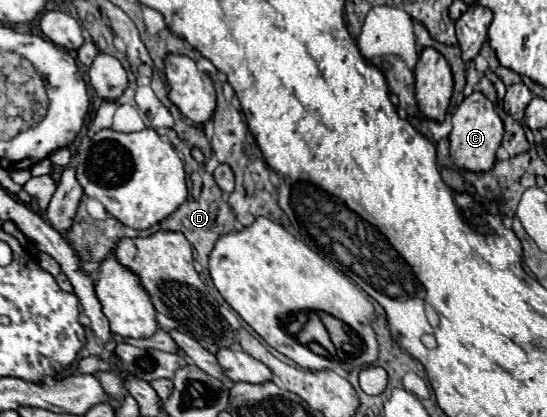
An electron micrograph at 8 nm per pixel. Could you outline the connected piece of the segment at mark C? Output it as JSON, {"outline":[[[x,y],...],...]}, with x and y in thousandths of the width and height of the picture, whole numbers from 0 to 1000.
{"outline":[[[865,223],[835,257],[835,266],[824,281],[824,295],[828,295],[828,314],[821,324],[821,338],[824,338],[821,362],[832,400],[854,405],[865,415],[898,410],[905,396],[905,367],[920,338],[920,290],[905,271],[901,247],[887,228]]]}

